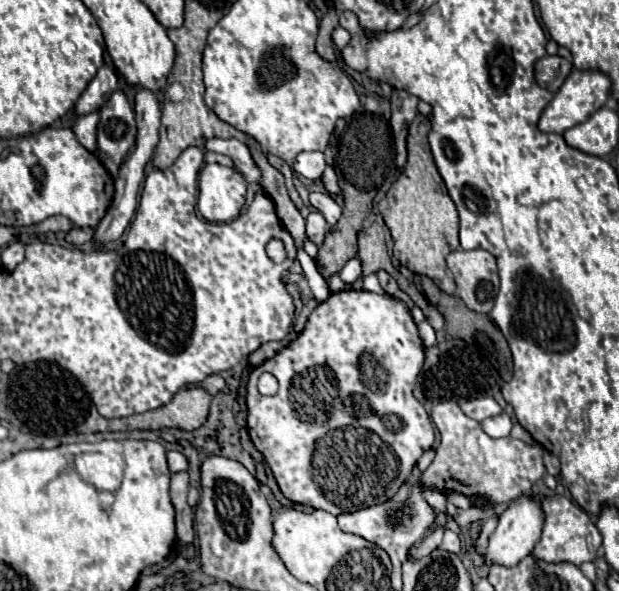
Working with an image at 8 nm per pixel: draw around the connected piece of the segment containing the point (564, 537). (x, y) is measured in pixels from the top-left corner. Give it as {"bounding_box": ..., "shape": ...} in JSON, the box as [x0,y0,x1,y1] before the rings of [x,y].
{"bounding_box":[533,497,601,565],"shape":[[[547,497],[543,499],[543,511],[545,511],[545,525],[543,525],[543,535],[537,547],[533,549],[533,555],[541,561],[547,563],[559,563],[559,561],[569,561],[573,565],[581,565],[585,561],[593,561],[597,557],[597,549],[601,547],[601,533],[597,527],[589,521],[587,513],[569,501],[567,497]]]}

